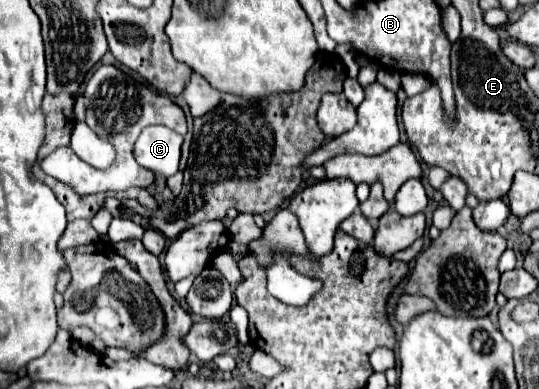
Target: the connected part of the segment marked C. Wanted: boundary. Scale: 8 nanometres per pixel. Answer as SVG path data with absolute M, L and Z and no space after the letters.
M148 126L136 140L134 158L142 168L170 178L178 172L182 140L166 126Z

